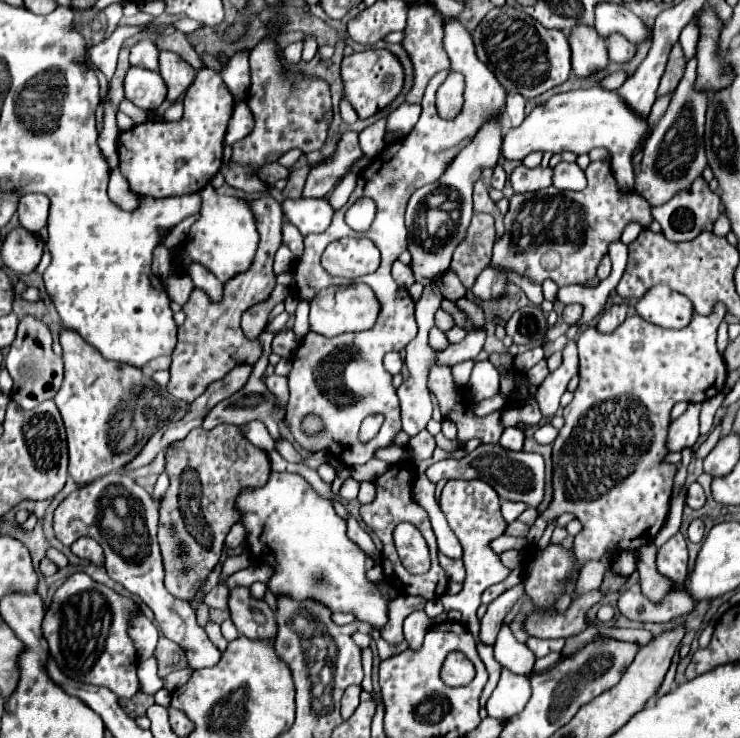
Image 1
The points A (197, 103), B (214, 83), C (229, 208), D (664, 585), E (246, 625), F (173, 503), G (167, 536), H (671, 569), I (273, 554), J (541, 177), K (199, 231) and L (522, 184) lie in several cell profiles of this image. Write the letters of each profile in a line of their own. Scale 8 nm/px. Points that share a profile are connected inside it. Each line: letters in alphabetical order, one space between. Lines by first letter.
A B
C K
D
E
F G
H
I
J L

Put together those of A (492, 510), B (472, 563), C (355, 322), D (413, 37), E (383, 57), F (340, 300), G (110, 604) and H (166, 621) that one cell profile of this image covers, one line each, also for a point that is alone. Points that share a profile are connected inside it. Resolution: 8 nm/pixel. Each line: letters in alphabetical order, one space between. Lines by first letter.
A B
C F
D
E
G
H

